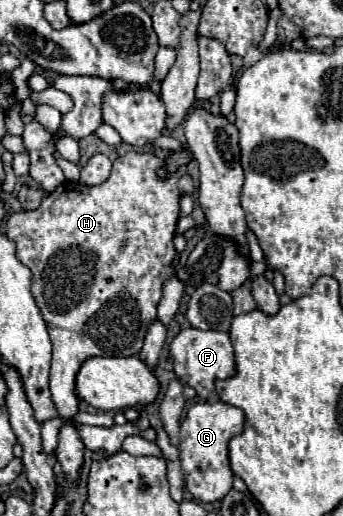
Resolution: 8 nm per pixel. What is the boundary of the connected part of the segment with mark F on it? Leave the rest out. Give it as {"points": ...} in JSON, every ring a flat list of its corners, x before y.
{"points":[[183,329,171,343,171,357,175,361,175,373,185,383,191,385,201,399,207,399,215,391,215,381,229,379,235,375,235,355,229,341,229,333,221,331,199,331]]}

